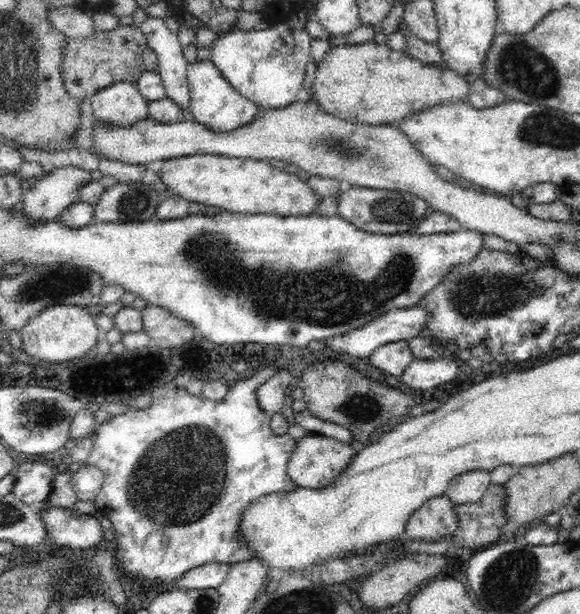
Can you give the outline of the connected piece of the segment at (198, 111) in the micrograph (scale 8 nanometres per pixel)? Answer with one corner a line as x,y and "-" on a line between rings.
210,59
197,60
187,66
187,83
192,120
206,125
212,131
229,133
252,122
261,111
258,105
241,96
224,77
220,76
220,71
216,70
216,65

